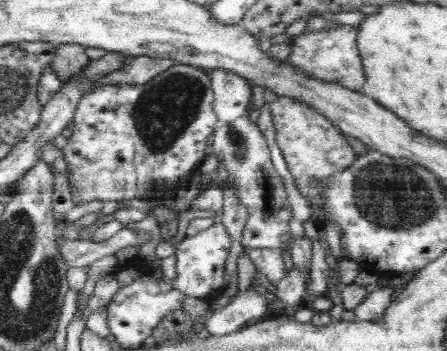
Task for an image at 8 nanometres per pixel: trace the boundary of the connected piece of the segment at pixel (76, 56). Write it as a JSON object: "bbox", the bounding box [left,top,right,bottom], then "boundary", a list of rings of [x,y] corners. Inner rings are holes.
{"bbox":[51,44,90,83],"boundary":[[[59,44],[56,46],[51,67],[58,74],[59,80],[65,83],[79,74],[89,62],[90,59],[80,44]]]}

